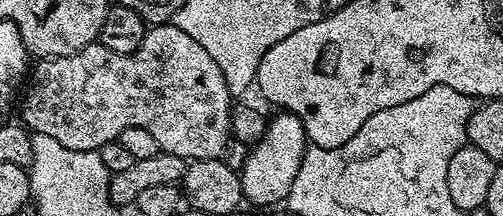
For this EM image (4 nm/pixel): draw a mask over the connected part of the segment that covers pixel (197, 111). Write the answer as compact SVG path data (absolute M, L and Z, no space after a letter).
M173 23L147 28L144 43L131 53L108 51L108 47L95 43L72 55L39 60L29 70L24 93L25 89L21 124L31 134L39 133L56 139L56 143L60 143L60 147L68 147L68 151L96 151L104 147L104 143L117 141L128 127L144 127L144 131L156 138L161 152L184 157L187 162L221 158L232 142L232 94L228 83L224 83L222 69L216 67L212 55L208 55L192 35L184 35L184 31Z

